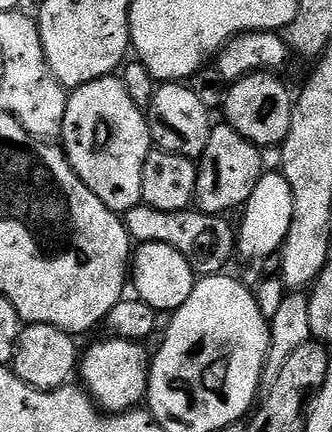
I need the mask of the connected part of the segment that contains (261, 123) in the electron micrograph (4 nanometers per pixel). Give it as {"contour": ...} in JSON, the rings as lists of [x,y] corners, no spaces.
{"contour":[[[273,72],[249,74],[232,83],[225,92],[224,121],[231,128],[235,128],[239,136],[243,136],[258,148],[280,147],[291,128],[294,99],[291,94],[289,98],[288,88],[277,77]]]}

